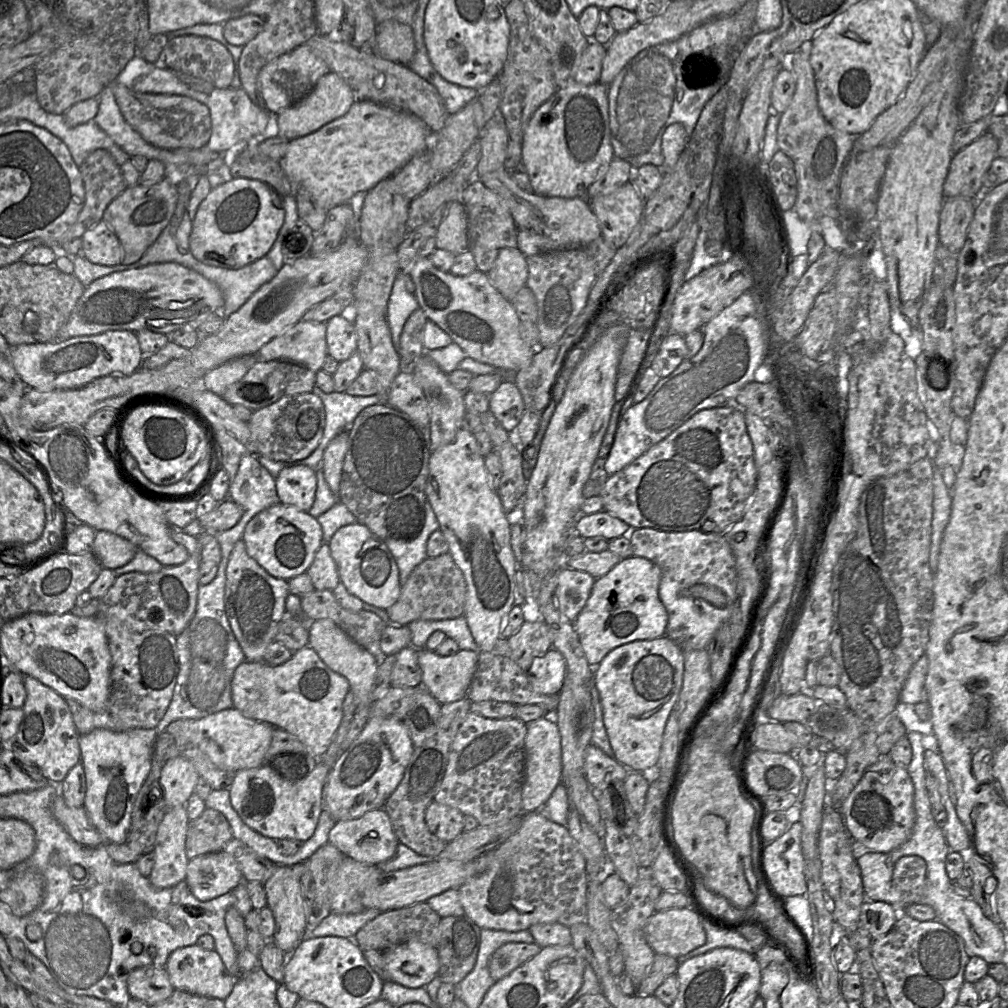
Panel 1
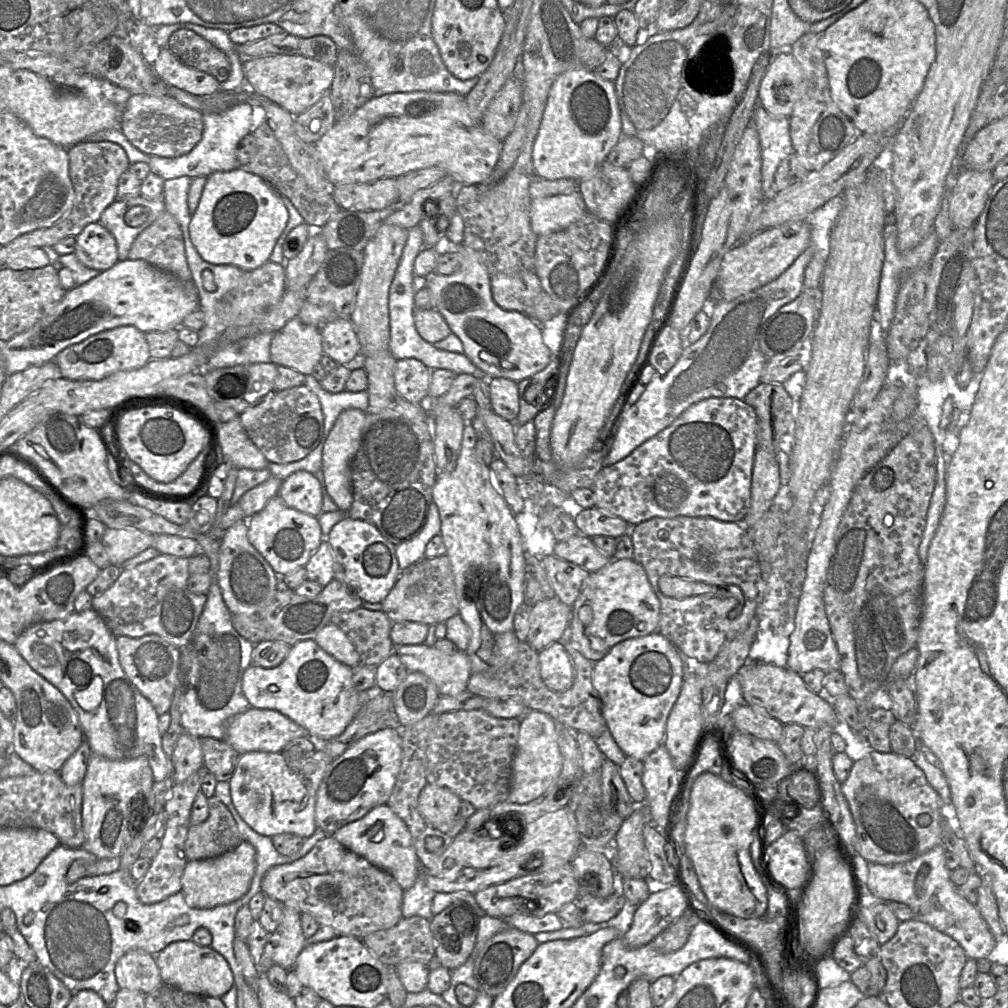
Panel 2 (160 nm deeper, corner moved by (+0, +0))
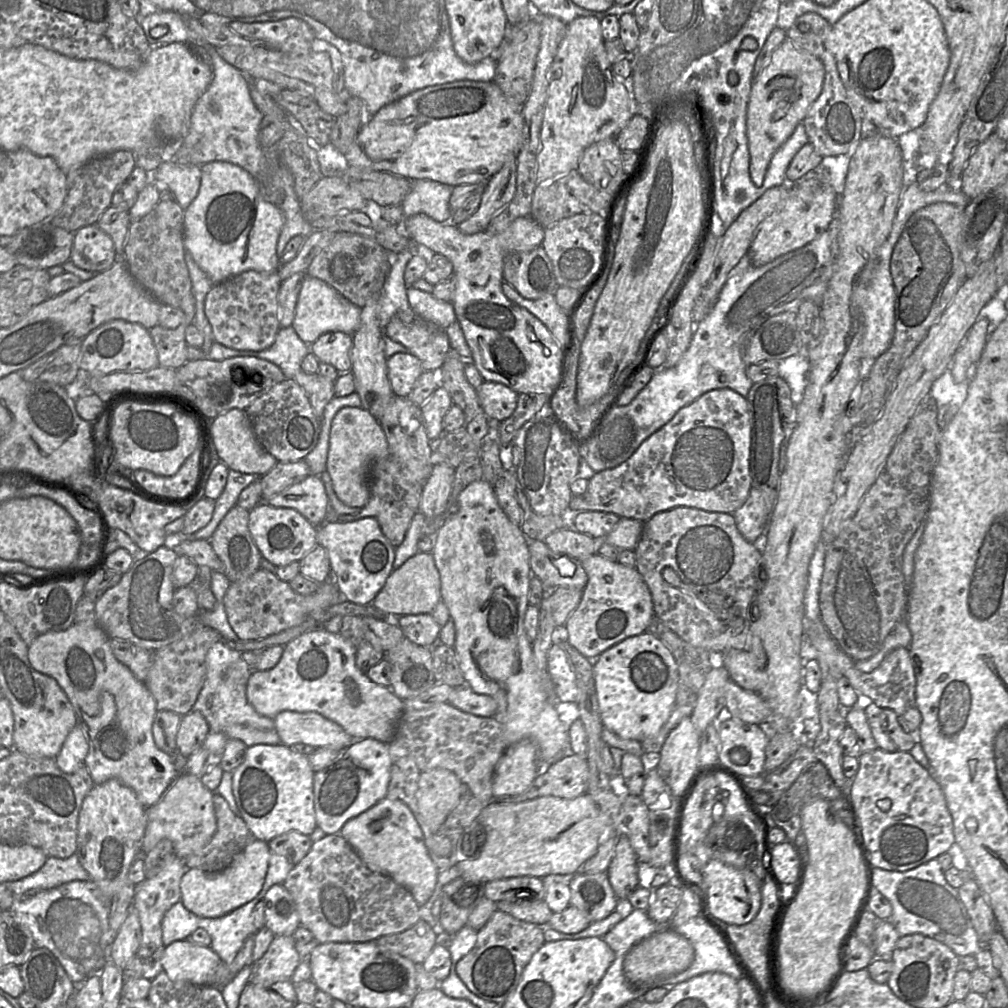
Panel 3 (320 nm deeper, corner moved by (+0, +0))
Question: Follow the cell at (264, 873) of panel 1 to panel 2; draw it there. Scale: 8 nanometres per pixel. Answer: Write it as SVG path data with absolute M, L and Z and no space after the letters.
M328 834L300 859L271 867L261 880L261 891L283 905L290 906L300 913L308 913L320 926L331 926L341 935L363 938L374 931L396 925L402 915L404 890L387 871L375 866L365 858L345 848L333 835Z

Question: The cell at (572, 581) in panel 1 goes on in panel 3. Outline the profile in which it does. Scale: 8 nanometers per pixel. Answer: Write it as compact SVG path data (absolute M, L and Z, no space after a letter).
M529 541L528 547L532 575L540 579L544 588L584 589L588 577L578 559L569 555L554 553L544 541Z

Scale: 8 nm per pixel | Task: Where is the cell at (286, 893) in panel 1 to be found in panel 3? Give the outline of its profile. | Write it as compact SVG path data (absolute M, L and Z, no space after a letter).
M293 935L275 936L263 956L251 966L249 982L269 989L279 981L290 980L302 960Z

